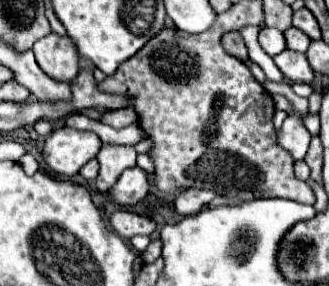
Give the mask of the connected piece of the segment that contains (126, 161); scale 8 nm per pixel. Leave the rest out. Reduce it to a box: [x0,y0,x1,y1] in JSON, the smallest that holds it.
[96,144,136,192]

